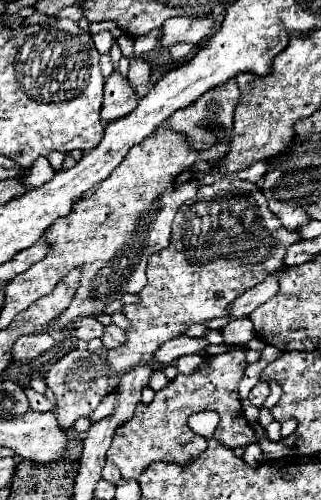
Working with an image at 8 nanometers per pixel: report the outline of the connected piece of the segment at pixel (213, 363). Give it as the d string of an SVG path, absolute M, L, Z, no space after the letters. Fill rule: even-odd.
M233 347L223 355L213 355L205 359L205 363L191 375L179 373L175 379L169 381L165 389L155 393L155 399L151 403L139 403L127 425L119 425L107 451L107 459L119 467L123 479L139 479L143 469L153 461L187 467L207 449L207 439L187 429L189 415L199 411L215 411L221 417L213 439L223 443L225 447L235 449L239 445L249 445L257 441L249 421L243 417L241 401L237 395L237 383L241 381L245 367L245 349Z

